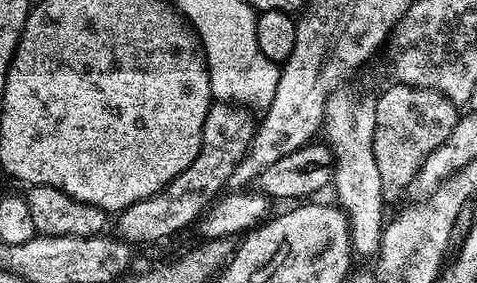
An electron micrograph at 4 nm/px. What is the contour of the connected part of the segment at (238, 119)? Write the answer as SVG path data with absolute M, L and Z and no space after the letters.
M214 101L201 129L201 151L195 160L175 180L171 180L157 194L131 204L116 215L116 233L130 243L161 242L185 229L205 212L206 208L228 185L231 172L249 150L255 129L255 114L248 106L235 102Z

